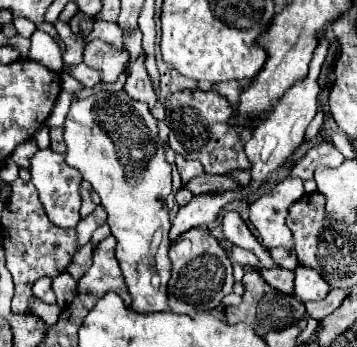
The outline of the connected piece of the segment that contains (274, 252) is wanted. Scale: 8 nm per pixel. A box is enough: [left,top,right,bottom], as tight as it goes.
[268,248,298,270]

